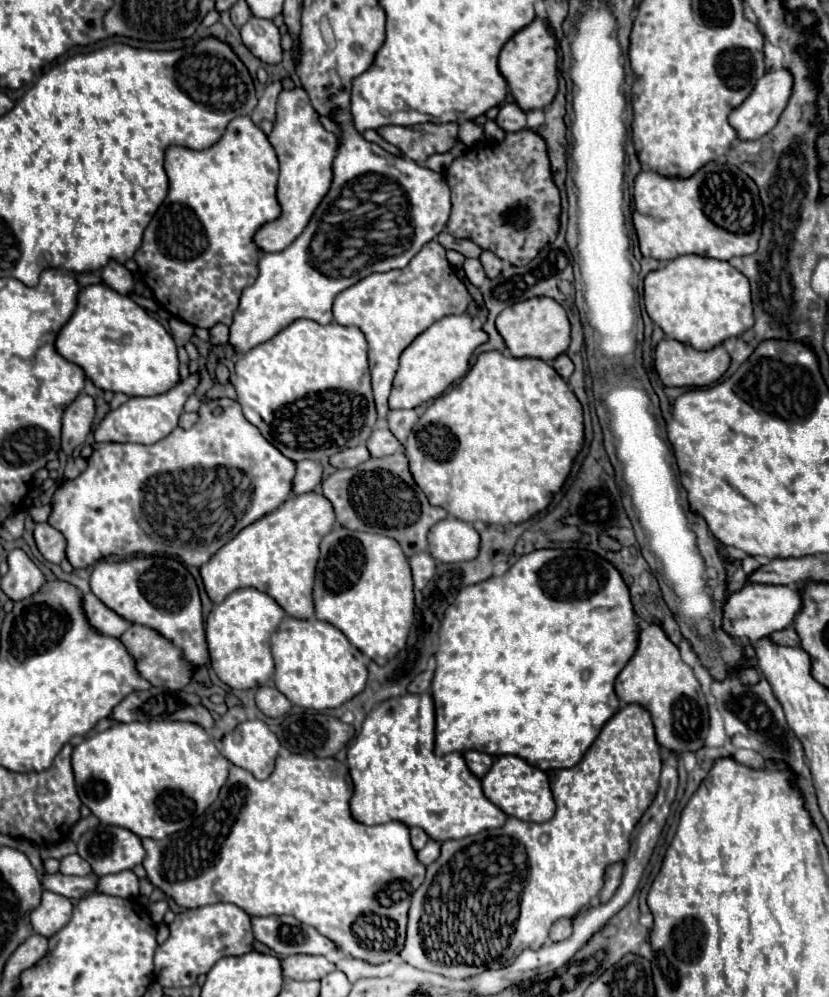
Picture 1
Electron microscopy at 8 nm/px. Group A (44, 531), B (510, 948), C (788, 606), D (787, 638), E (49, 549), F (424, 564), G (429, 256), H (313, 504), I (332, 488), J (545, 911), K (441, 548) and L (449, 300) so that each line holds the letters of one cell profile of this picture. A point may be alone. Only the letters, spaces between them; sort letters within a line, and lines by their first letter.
A E
B J
C
D
F
G L
H
I
K

